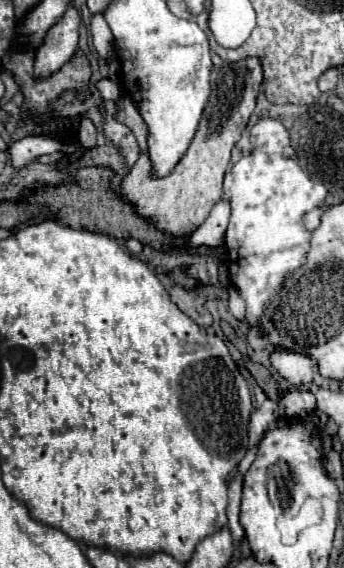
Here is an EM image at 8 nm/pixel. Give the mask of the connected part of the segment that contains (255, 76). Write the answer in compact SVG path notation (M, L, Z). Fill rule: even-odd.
M247 57L241 63L229 63L219 69L215 83L213 83L213 91L211 91L211 101L203 111L203 119L199 123L199 129L197 129L187 153L181 157L177 167L173 169L173 173L163 179L151 177L151 161L147 157L147 127L145 127L135 103L121 87L121 95L119 95L121 113L117 117L137 137L141 155L139 155L139 161L135 163L135 167L121 181L119 195L135 207L135 213L139 217L147 219L159 231L163 231L171 237L187 237L207 219L211 207L223 195L223 175L225 175L225 169L231 159L231 149L241 139L241 133L249 121L249 115L255 109L261 79L263 79L261 63L255 57ZM237 73L243 75L243 85L237 85Z

